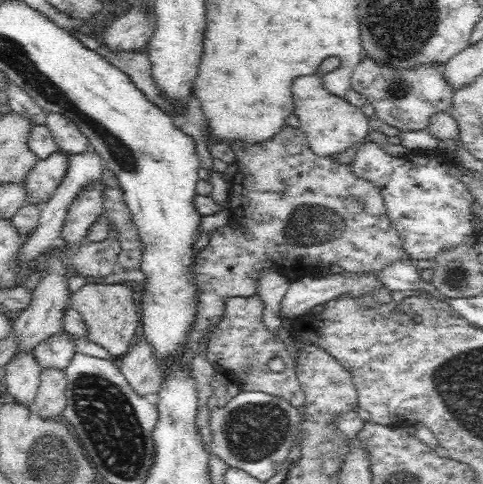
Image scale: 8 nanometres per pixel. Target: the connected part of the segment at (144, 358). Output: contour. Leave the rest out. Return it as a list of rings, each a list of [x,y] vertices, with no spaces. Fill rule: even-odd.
[[[139,335],[128,352],[122,356],[122,367],[119,370],[124,373],[136,393],[148,396],[158,393],[164,373],[167,372],[167,364],[154,357],[154,347],[150,347],[150,341]]]

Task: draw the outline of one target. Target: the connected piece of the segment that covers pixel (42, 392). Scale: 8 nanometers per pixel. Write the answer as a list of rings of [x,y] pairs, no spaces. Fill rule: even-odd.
[[[44,368],[41,370],[41,380],[35,401],[28,406],[30,413],[36,414],[42,419],[61,418],[67,403],[65,392],[65,370]]]

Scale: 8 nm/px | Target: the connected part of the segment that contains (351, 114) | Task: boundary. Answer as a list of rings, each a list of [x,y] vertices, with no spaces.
[[[300,76],[294,80],[294,86],[292,86],[292,99],[293,99],[293,111],[295,115],[300,119],[300,129],[309,142],[311,150],[317,156],[330,157],[338,154],[343,154],[349,148],[353,146],[360,146],[364,143],[364,138],[369,136],[369,123],[365,113],[358,107],[350,104],[344,98],[332,95],[324,83],[322,83],[322,77],[318,76]]]

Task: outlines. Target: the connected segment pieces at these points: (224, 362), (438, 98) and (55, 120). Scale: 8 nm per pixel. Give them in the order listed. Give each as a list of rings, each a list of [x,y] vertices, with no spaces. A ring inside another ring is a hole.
[[[256,293],[246,297],[230,297],[225,302],[225,310],[222,320],[211,330],[211,335],[207,344],[207,359],[214,367],[216,373],[224,373],[230,377],[231,382],[238,385],[241,391],[260,391],[266,394],[279,396],[286,399],[292,406],[298,407],[304,405],[304,391],[295,376],[297,362],[294,355],[288,351],[288,348],[278,336],[272,334],[266,328],[263,321],[264,303],[262,298]],[[275,356],[283,358],[286,368],[282,372],[272,372],[267,365]]]
[[[364,57],[354,68],[351,88],[362,94],[375,109],[377,118],[398,128],[401,132],[425,130],[430,118],[438,112],[448,111],[455,90],[442,72],[444,65],[420,65],[415,69],[392,69]]]
[[[49,113],[45,126],[51,131],[62,152],[74,155],[87,150],[89,145],[87,138],[74,122],[67,120],[62,114]]]

